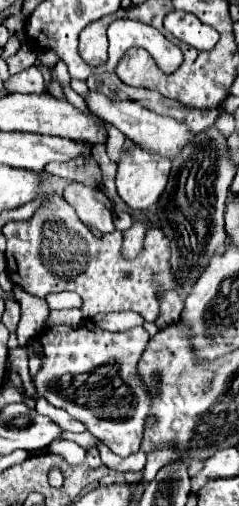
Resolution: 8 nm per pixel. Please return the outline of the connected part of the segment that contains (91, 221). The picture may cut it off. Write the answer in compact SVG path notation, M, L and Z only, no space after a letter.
M69 183L65 189L65 199L69 205L73 205L77 217L83 223L99 229L101 233L115 231L113 205L97 187L87 187L83 183Z

